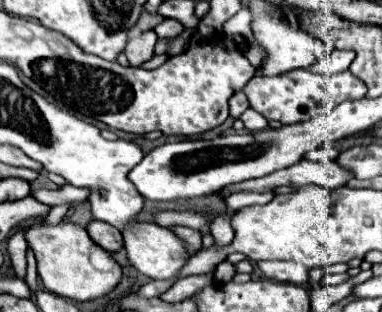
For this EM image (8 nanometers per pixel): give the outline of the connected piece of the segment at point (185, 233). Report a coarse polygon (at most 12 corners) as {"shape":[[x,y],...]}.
{"shape":[[173,226],[175,236],[195,254],[201,246],[201,232],[185,226]]}

